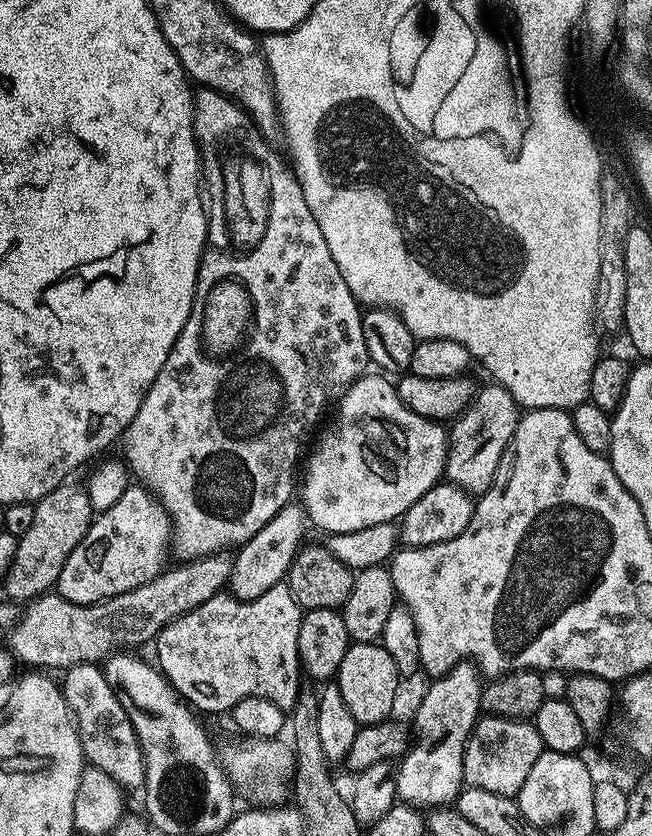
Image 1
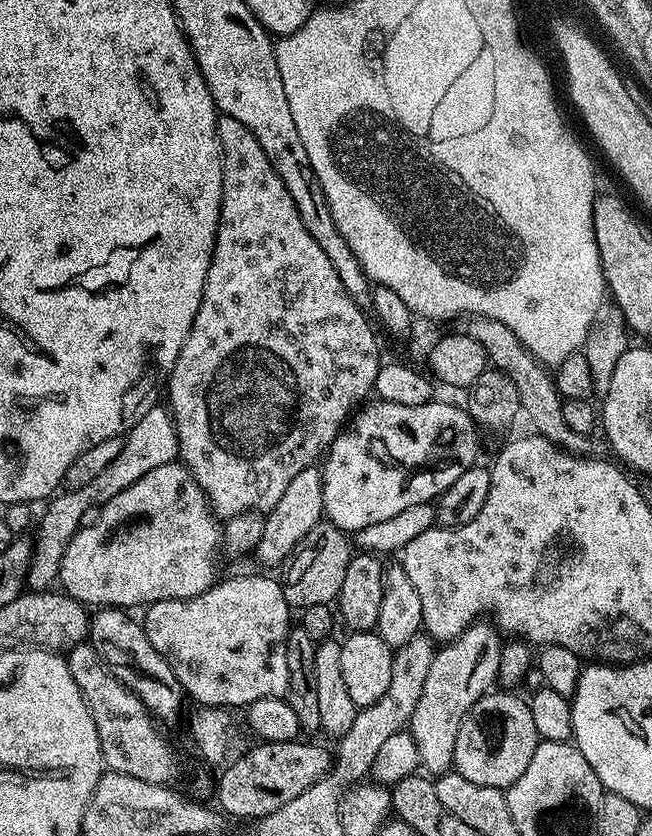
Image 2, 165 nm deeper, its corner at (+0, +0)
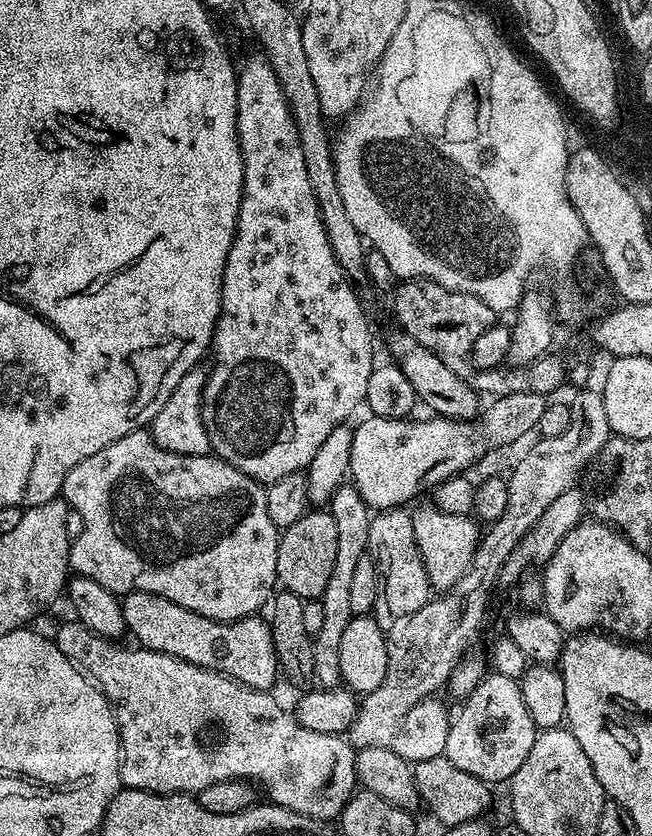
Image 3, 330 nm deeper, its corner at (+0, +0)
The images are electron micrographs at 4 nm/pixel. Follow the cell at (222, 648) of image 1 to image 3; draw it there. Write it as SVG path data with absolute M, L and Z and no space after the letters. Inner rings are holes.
M130 592L123 597L122 614L124 615L124 627L136 639L135 643L141 648L149 648L152 652L170 654L179 660L185 660L187 664L193 664L199 668L207 668L210 672L221 672L223 676L229 676L237 680L246 688L268 690L273 686L276 676L278 680L278 665L276 651L272 641L272 630L263 615L248 616L245 620L221 622L211 620L202 614L194 614L158 594L149 592Z

